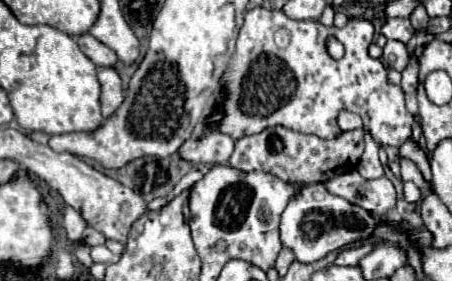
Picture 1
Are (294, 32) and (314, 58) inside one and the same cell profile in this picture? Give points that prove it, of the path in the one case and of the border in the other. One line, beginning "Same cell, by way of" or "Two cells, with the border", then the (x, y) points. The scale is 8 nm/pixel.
Same cell, by way of (316, 53)

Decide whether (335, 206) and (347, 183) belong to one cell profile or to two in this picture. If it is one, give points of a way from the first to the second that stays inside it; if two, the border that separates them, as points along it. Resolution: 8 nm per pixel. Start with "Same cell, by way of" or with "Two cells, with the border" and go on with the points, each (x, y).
Two cells, with the border (324, 184), (329, 193), (350, 201), (351, 205), (358, 205), (361, 209), (366, 209), (374, 218), (379, 220)

